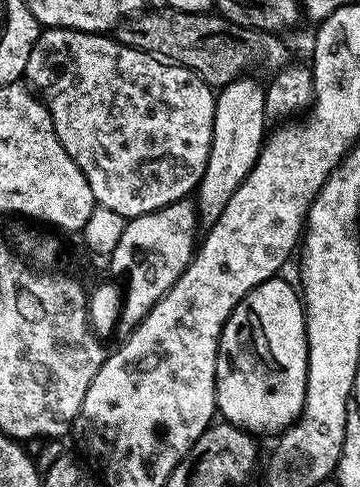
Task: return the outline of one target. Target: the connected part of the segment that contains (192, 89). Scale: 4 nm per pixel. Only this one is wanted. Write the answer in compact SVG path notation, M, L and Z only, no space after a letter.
M49 27L41 30L40 36L36 38L34 49L30 49L30 57L26 61L23 78L44 102L44 107L50 113L52 124L58 133L58 141L62 141L62 149L66 149L66 153L70 153L74 165L78 165L78 169L82 169L99 206L114 209L114 213L129 220L162 209L171 203L177 203L179 199L189 198L196 191L200 178L203 177L203 171L206 169L207 159L210 157L217 92L209 87L207 81L198 77L190 69L179 67L176 63L169 63L157 56L147 55L144 51L128 47L108 33L71 31L69 27Z

